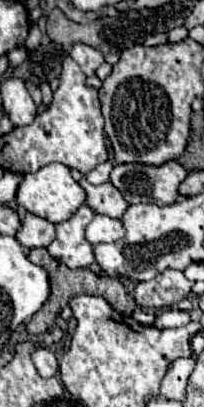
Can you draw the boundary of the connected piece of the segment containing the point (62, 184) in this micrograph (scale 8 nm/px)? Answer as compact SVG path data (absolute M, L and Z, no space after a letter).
M48 164L48 166L42 166L38 172L24 174L16 192L18 206L22 206L26 212L36 214L52 224L68 220L84 204L84 200L86 200L86 192L72 178L70 168L64 164Z

